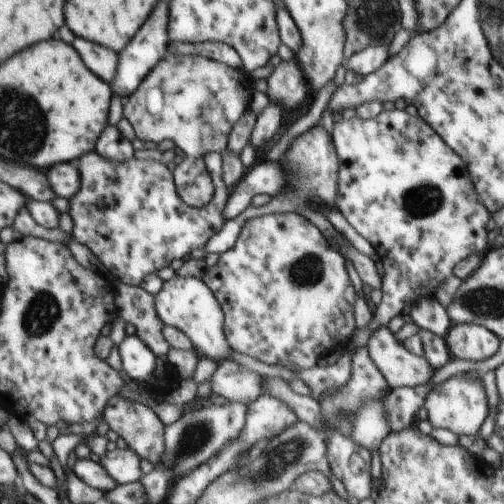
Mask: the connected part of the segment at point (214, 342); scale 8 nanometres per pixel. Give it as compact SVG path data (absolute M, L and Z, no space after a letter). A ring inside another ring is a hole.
M176 274L170 280L163 281L161 290L155 295L155 309L164 325L178 328L190 337L194 350L200 357L208 357L216 362L228 358L232 351L224 334L224 311L210 287L199 278L182 278Z

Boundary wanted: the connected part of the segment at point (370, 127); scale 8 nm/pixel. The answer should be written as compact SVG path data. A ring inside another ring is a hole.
M394 109L391 111L383 110L378 116L371 119L361 119L356 116L351 120L342 119L340 122L334 122L333 143L340 161L338 192L335 204L341 210L344 218L352 225L352 228L361 234L378 253L379 259L383 264L382 292L383 298L380 304L377 305L373 313L373 321L365 329L355 329L351 335L350 344L354 348L367 346L370 335L382 325L388 326L390 320L396 315L402 315L402 310L406 306L414 306L422 299L432 298L439 286L453 274L454 267L466 257L470 255L478 255L482 257L491 245L487 241L486 224L492 214L482 204L482 201L477 195L474 183L472 182L467 164L462 160L458 153L455 153L443 140L438 136L437 132L419 115L413 116L404 110Z

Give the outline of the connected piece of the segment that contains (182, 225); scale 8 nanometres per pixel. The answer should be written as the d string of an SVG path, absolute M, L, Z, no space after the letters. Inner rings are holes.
M95 150L82 155L77 162L81 184L79 191L69 199L69 214L74 221L72 236L78 243L87 246L105 269L118 276L122 283L140 287L146 274L157 273L164 267L170 267L172 260L186 259L191 250L203 248L214 234L222 230L226 222L224 209L231 194L223 181L223 156L218 151L205 154L205 165L215 191L210 202L200 208L189 207L178 196L173 172L164 163L138 160L135 156L119 163L100 156ZM100 202L104 202L102 208L98 206Z

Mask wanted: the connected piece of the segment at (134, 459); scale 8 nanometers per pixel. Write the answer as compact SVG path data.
M130 448L107 451L99 462L119 485L141 480L140 457Z

